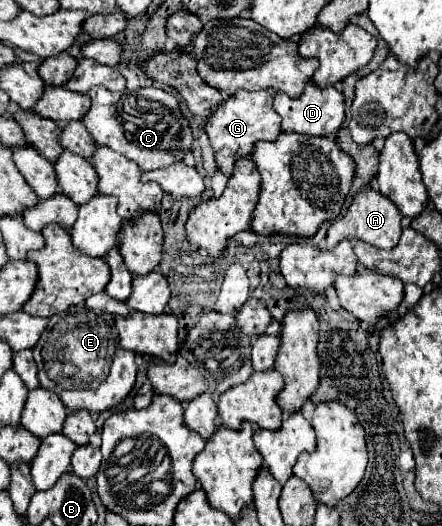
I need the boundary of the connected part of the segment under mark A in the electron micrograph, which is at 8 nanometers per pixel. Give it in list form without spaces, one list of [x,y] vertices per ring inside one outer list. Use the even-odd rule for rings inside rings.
[[[366,186],[366,190],[360,190],[352,198],[348,212],[330,224],[326,248],[336,246],[344,238],[352,238],[352,240],[364,240],[376,248],[384,248],[384,250],[388,248],[390,250],[398,244],[400,232],[402,232],[402,214],[400,214],[398,206],[394,206],[388,198],[384,198],[384,194],[380,194],[372,186]]]

